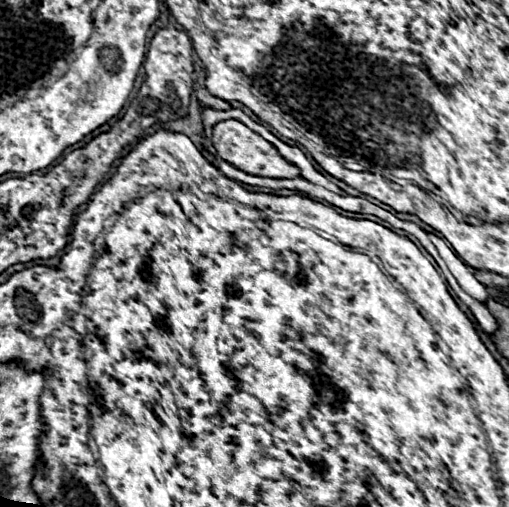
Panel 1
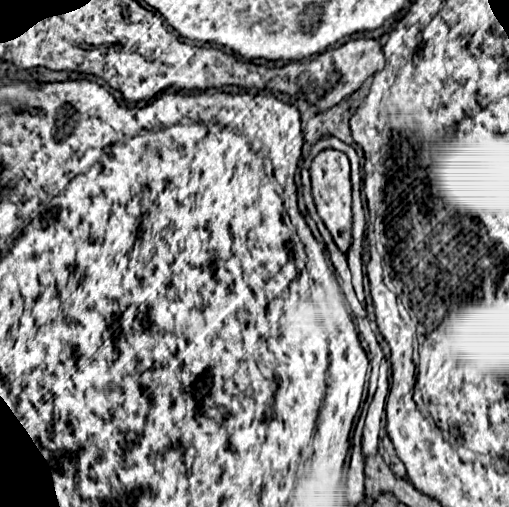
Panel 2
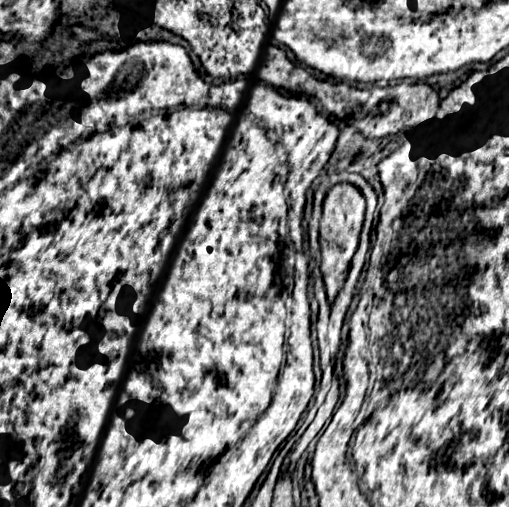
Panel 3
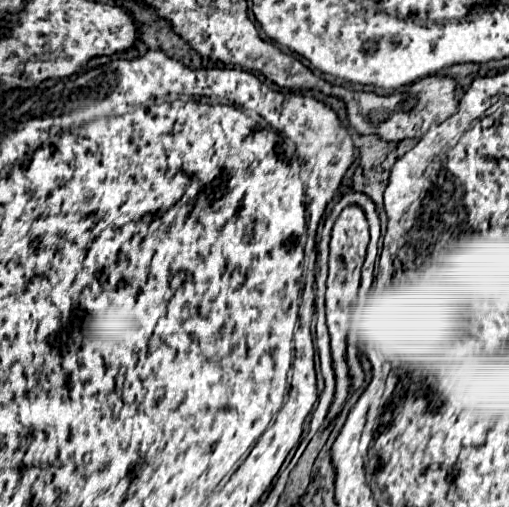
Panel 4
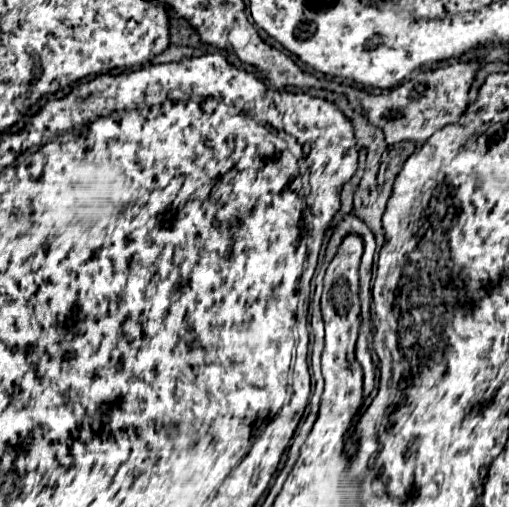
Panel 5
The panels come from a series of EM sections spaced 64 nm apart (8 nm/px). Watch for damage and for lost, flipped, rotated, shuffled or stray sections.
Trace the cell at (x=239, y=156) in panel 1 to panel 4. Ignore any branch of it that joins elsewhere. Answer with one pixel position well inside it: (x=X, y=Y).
(x=347, y=252)

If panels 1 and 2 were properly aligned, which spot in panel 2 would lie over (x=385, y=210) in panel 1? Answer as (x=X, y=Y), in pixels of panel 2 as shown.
(x=371, y=326)

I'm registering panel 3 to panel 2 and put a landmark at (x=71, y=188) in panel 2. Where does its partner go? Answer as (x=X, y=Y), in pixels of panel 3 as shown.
(x=120, y=135)

